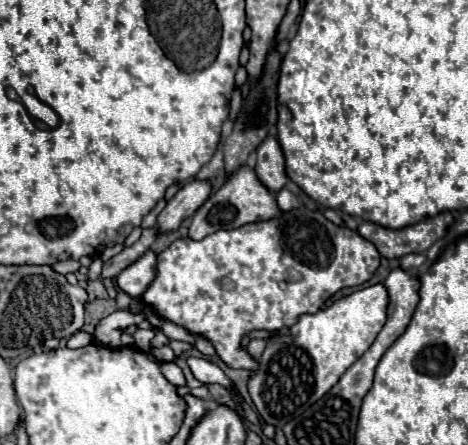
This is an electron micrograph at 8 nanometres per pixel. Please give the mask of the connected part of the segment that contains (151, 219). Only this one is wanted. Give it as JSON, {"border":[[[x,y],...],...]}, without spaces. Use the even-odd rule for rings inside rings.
{"border":[[[160,200],[160,202],[156,204],[156,208],[143,218],[140,227],[146,229],[156,226],[158,215],[162,212],[164,206],[166,206],[166,200]]]}

